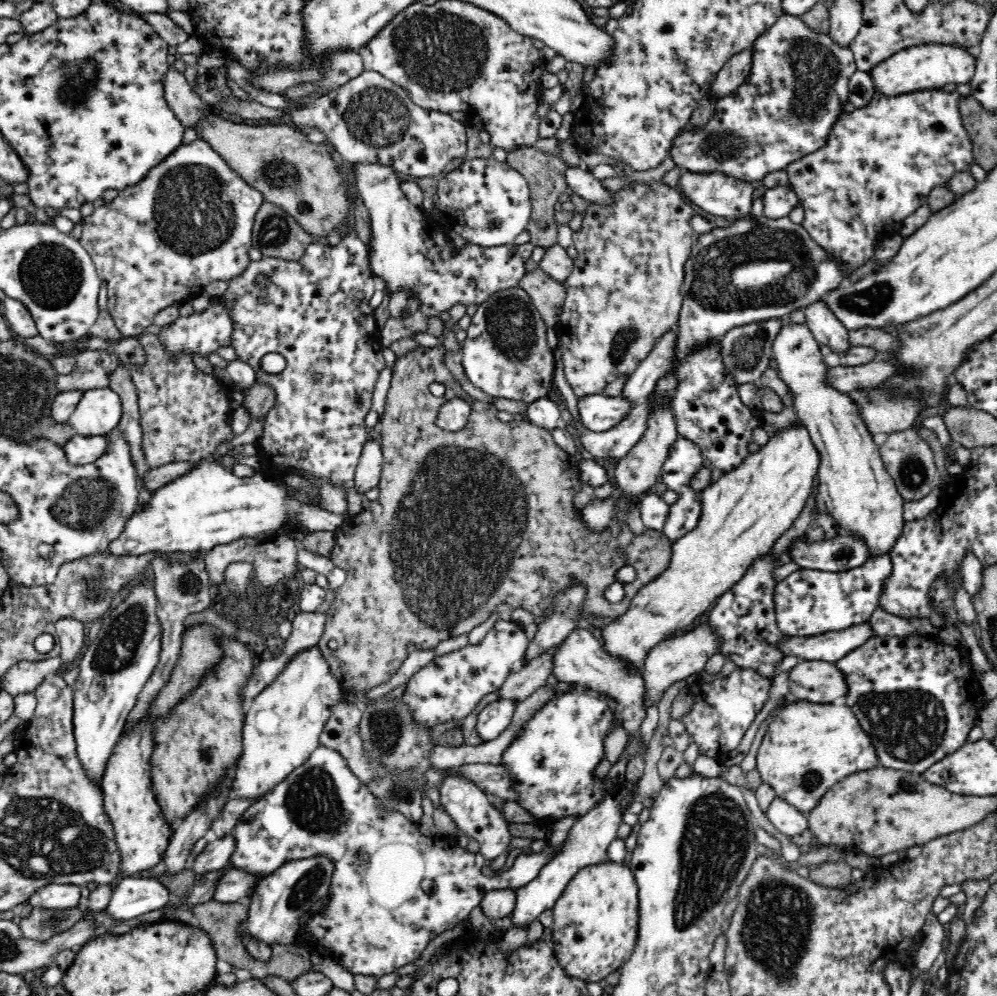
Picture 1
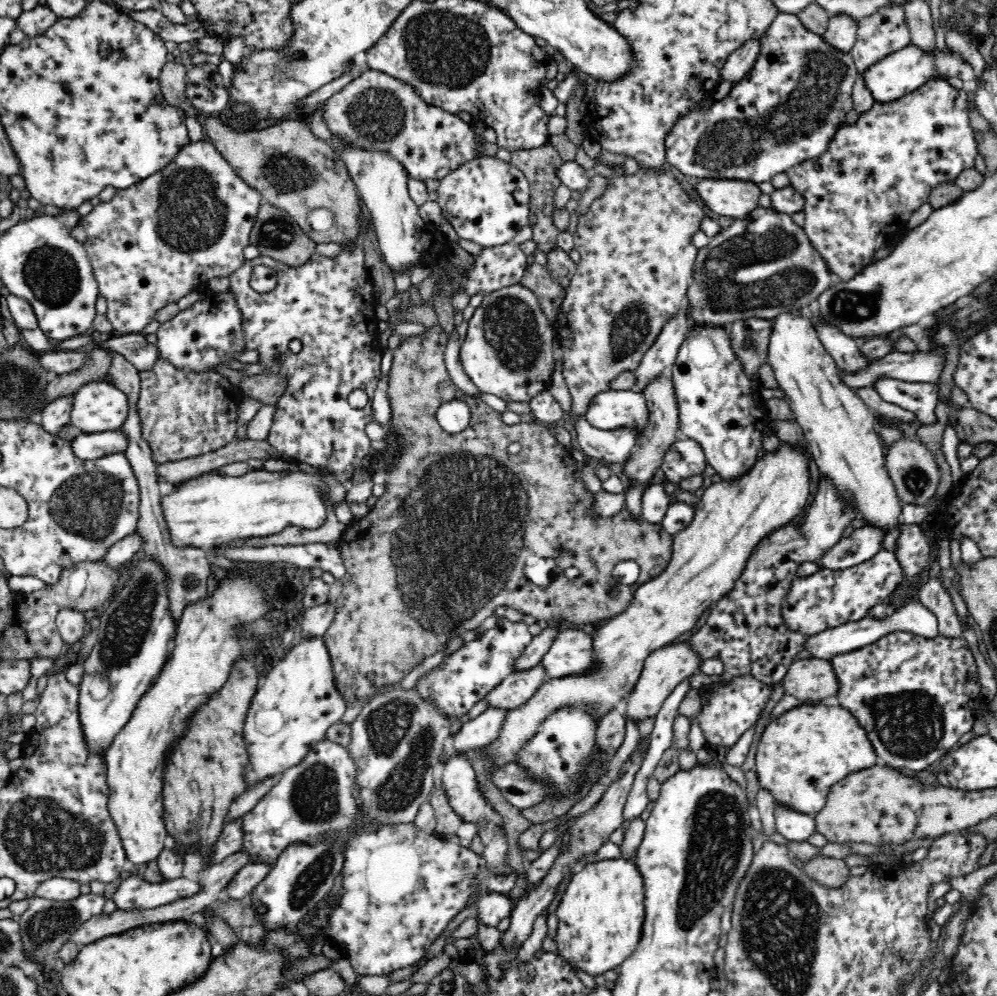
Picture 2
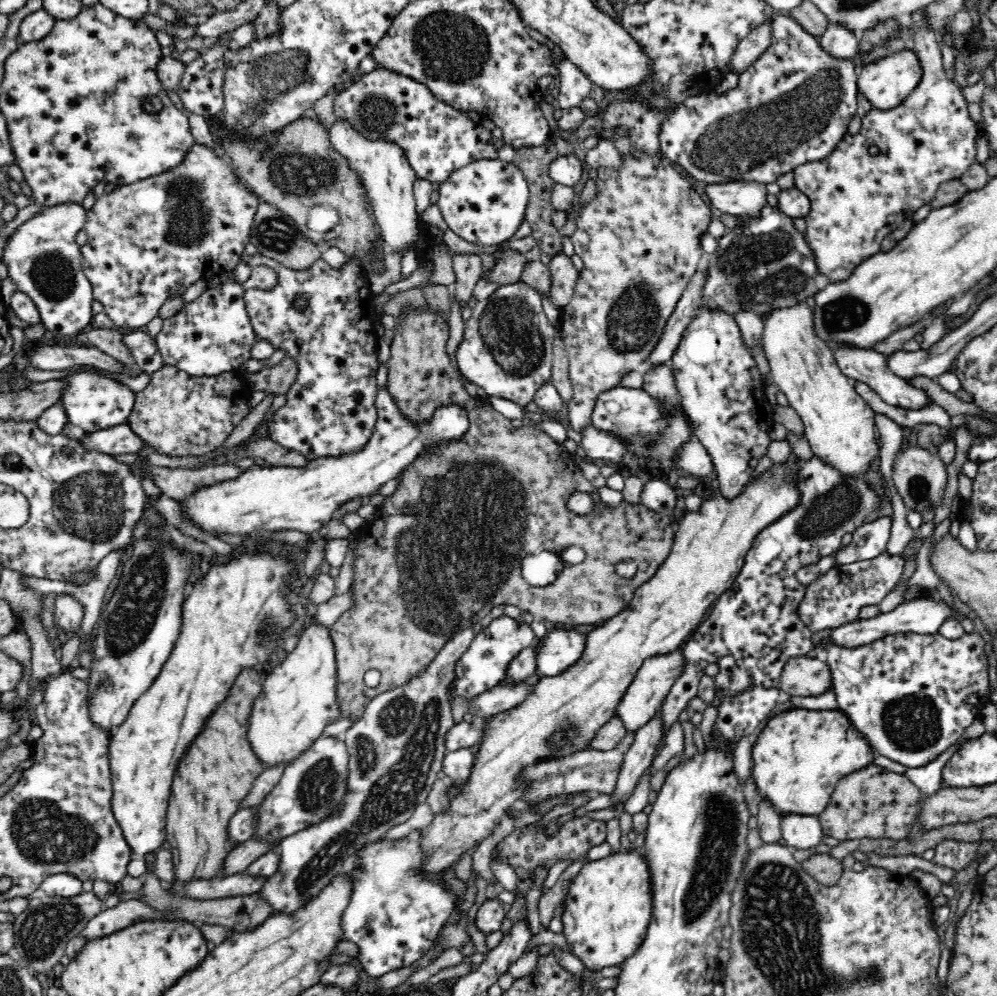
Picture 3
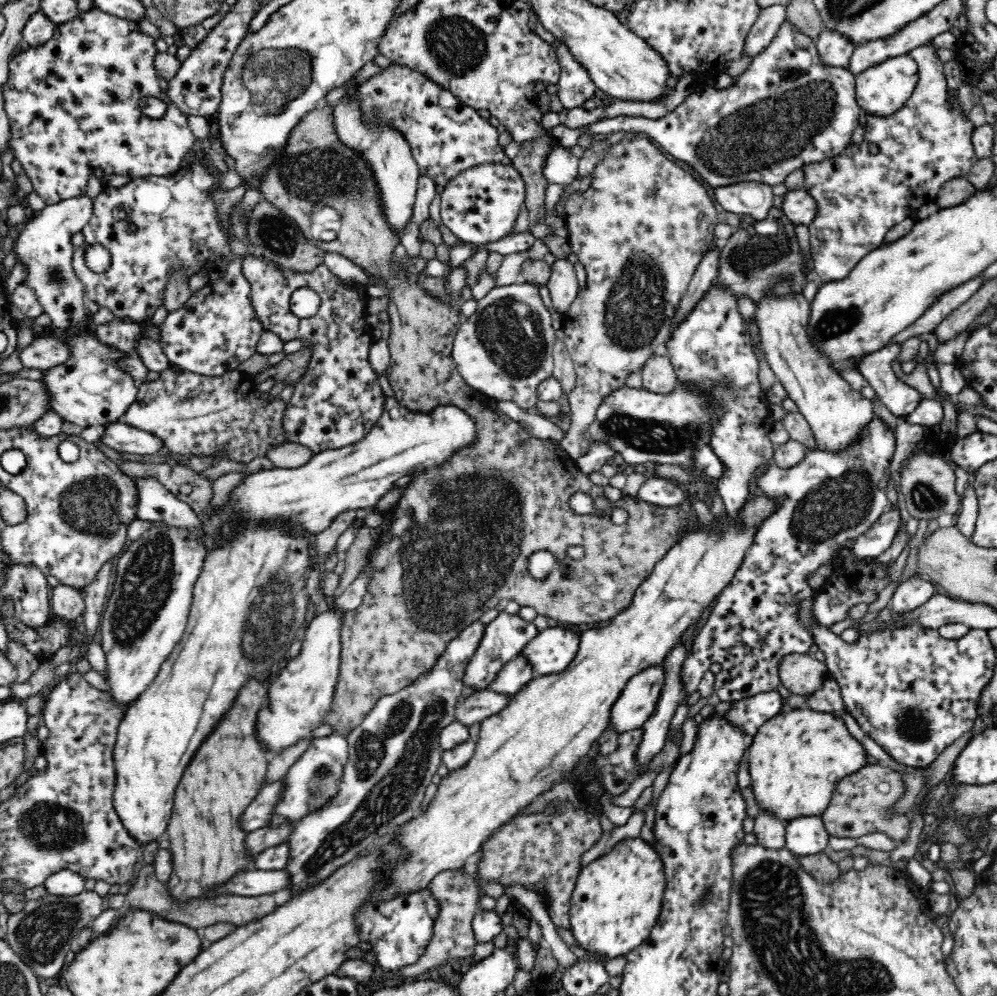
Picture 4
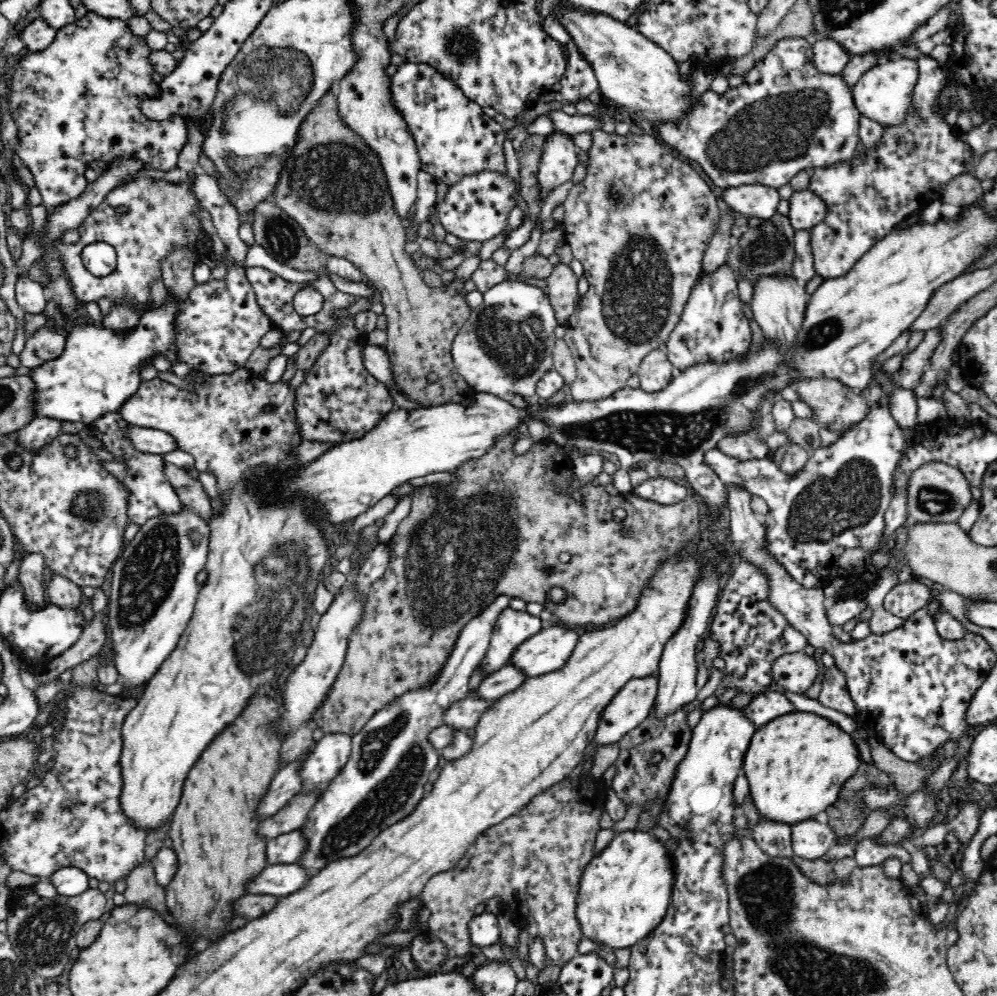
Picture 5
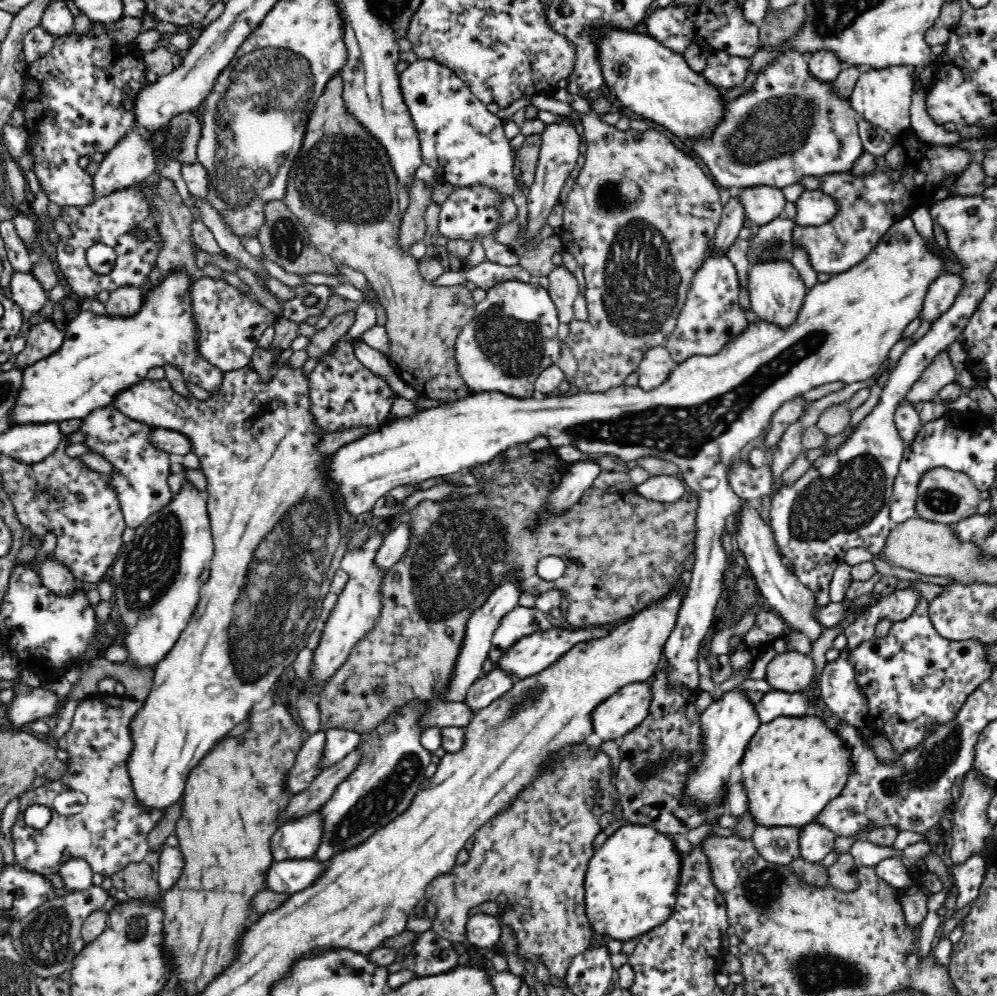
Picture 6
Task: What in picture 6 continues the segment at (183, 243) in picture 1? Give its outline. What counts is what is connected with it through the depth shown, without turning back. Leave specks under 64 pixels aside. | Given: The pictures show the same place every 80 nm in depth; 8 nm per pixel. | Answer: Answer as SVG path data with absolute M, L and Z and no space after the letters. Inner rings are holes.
M139 183L111 192L86 206L61 207L60 215L70 225L72 236L61 239L53 250L53 257L68 292L77 298L86 299L96 298L102 291L111 293L117 288L132 286L142 289L142 294L146 294L149 288L148 276L156 267L163 246L161 234L150 216L151 202L145 194L148 187ZM142 229L147 231L146 237L138 233ZM96 242L111 246L117 254L115 265L105 275L94 273L86 263L86 250Z

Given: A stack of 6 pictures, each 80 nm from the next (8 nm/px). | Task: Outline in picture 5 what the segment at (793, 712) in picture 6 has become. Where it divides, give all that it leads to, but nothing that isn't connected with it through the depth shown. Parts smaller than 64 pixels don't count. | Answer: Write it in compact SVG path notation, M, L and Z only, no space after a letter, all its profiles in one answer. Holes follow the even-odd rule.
M766 690L758 693L742 707L742 715L754 723L754 728L759 729L777 716L792 713L795 709L786 696L780 692Z

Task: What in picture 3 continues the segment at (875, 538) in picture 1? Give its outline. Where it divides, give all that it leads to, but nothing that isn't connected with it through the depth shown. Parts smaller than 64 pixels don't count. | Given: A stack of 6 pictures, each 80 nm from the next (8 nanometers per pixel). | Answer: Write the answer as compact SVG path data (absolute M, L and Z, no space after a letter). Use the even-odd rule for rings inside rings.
M800 304L800 306L792 306L792 308L784 308L784 310L774 310L772 314L762 316L765 321L761 346L770 364L772 381L783 392L786 404L800 415L802 425L804 425L805 438L807 438L813 454L818 459L822 459L826 465L838 469L846 477L862 477L868 483L868 487L874 491L874 495L878 499L877 504L881 509L886 502L891 503L890 489L879 468L875 477L868 477L871 464L876 458L880 458L880 441L878 441L878 433L875 431L874 424L876 413L855 391L850 378L840 370L827 342L818 338L814 330L812 314L807 304Z

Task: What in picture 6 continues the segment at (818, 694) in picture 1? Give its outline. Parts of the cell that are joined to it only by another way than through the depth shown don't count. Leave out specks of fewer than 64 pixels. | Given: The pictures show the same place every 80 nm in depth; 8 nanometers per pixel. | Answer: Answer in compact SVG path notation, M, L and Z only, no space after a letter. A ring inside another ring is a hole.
M790 651L774 657L767 666L765 680L772 690L803 692L814 678L812 657L797 651Z

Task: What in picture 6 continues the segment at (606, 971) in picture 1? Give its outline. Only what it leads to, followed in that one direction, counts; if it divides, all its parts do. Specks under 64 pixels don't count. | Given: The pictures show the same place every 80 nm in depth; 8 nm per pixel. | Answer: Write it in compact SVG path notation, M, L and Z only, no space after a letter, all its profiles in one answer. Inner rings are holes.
M629 822L610 835L589 860L584 878L584 909L592 934L624 944L670 918L680 880L678 854L673 839L650 826Z

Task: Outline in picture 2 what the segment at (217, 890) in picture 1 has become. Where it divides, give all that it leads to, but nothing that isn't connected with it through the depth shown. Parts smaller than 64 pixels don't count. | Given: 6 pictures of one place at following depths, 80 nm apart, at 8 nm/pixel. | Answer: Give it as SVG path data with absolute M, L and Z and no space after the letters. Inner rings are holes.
M246 863L230 878L230 882L224 888L228 899L238 900L251 894L252 889L266 878L270 872L270 866L262 863Z

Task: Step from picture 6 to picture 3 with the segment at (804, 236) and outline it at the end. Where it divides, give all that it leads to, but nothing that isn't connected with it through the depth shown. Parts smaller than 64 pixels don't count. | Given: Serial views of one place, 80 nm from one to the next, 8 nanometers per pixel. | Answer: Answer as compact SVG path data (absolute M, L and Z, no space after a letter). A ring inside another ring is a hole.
M926 6L924 8L918 8L914 12L910 12L907 16L904 16L904 24L908 26L913 35L914 53L918 56L920 60L920 65L924 69L924 76L922 76L921 81L918 83L918 87L914 88L914 91L906 96L906 99L898 104L895 108L880 111L880 109L873 108L870 112L866 113L863 118L861 118L861 127L859 132L855 134L850 134L846 132L844 136L840 139L840 142L836 144L836 148L828 154L827 158L816 163L815 165L804 164L794 168L794 186L803 192L808 199L810 199L810 210L806 212L805 223L806 228L804 228L805 238L807 243L810 245L814 256L816 257L816 262L819 268L820 274L824 276L830 276L834 280L842 281L846 280L854 269L862 264L865 260L868 260L871 256L874 256L880 250L880 244L882 244L882 239L888 236L890 232L894 232L902 222L905 220L912 219L915 212L925 204L931 204L932 198L939 186L944 181L959 180L975 163L977 163L977 150L976 150L976 139L978 132L978 126L974 120L968 115L968 102L961 92L961 88L957 86L956 83L952 81L949 73L947 73L942 62L942 52L940 46L940 38L936 34L935 30L930 27L930 22L927 20L927 12L925 12ZM874 145L878 149L877 154L870 153L870 147Z

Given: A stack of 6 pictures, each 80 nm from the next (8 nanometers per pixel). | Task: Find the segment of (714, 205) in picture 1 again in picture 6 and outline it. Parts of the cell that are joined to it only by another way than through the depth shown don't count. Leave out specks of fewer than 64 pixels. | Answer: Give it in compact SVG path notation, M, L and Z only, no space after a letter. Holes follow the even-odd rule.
M748 186L732 191L731 195L742 203L745 218L756 224L766 224L780 217L786 204L781 189L773 186Z

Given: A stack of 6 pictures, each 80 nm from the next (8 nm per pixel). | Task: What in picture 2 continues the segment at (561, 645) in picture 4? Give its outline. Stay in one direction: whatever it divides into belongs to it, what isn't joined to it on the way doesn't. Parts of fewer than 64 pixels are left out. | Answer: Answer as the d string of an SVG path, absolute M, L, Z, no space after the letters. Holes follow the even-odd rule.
M567 629L558 633L558 640L554 640L541 664L550 679L587 675L597 667L595 656L593 634Z

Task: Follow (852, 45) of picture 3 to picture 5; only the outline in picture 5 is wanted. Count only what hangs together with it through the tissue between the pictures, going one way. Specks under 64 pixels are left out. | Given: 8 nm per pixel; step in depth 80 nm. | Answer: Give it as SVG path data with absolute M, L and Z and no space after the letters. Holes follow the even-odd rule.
M830 37L814 41L813 46L816 67L824 73L830 73L830 75L841 74L851 58L846 48Z

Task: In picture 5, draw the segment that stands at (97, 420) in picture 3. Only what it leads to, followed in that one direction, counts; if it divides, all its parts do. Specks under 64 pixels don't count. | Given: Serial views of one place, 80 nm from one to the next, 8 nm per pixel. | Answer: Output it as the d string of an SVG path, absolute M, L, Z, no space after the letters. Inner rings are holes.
M168 300L166 308L162 310L152 307L152 310L141 315L139 323L125 335L118 335L102 325L76 326L66 335L62 356L32 369L35 414L93 426L93 422L106 413L120 412L122 405L138 390L142 381L140 368L150 362L154 352L177 362L174 353L174 316L179 306Z

